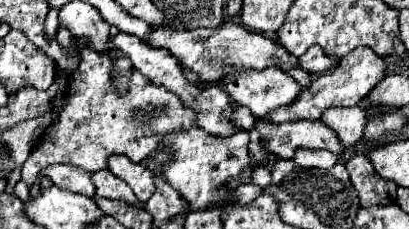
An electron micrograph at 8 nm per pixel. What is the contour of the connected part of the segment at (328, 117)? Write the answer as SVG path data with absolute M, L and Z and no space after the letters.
M329 107L323 111L321 121L335 131L343 147L355 145L363 135L363 123L367 121L365 111L361 107Z

